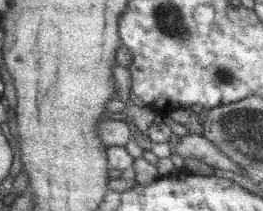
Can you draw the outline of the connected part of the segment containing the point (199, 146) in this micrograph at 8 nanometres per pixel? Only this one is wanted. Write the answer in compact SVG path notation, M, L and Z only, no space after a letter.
M189 133L188 136L179 138L173 153L179 154L183 158L196 158L213 169L218 168L242 174L242 168L238 164L233 163L224 152L215 147L215 144L207 142L203 136L196 133Z

